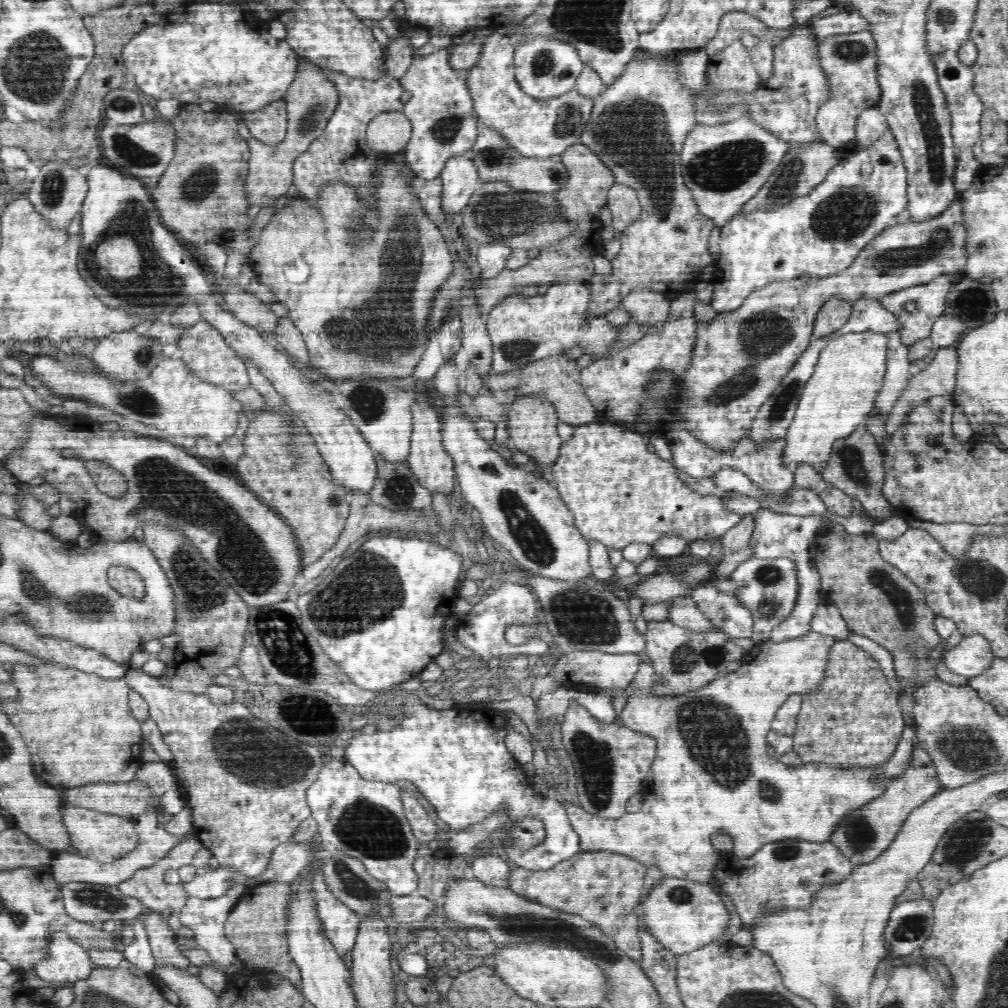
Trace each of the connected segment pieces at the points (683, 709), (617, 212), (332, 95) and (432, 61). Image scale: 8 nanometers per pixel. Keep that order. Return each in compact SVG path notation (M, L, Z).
M812 631L806 636L782 642L757 642L740 660L741 665L736 671L714 679L694 693L680 697L658 697L636 690L628 697L620 718L623 725L634 732L649 734L657 739L657 754L644 788L641 810L624 814L617 821L594 817L569 800L560 780L549 784L546 796L560 801L566 808L572 829L579 836L581 850L630 855L647 867L658 865L666 877L709 883L716 862L710 836L719 830L728 832L733 838L734 853L746 857L757 853L769 842L790 838L818 844L831 842L832 834L846 817L880 797L888 789L890 781L901 777L909 769L916 743L914 727L906 725L894 754L886 763L876 764L875 767L842 768L825 763L790 767L768 756L767 734L776 711L790 695L805 695L812 687L819 685L825 677L828 651L835 642L834 636Z
M616 182L612 185L612 188L609 188L607 194L607 207L610 209L611 215L613 216L613 226L615 230L620 232L628 228L631 223L636 222L641 216L641 204L638 200L636 190Z
M297 56L297 75L289 86L285 96L288 127L285 138L277 145L265 145L262 141L250 137L247 140L251 157L249 160L248 198L251 206L269 205L286 194L293 182L293 162L309 149L309 146L322 134L324 127L334 114L338 104L338 91L335 82L328 80L320 66Z
M476 31L461 33L460 36L458 33L454 33L454 36L451 36L452 44L448 48L442 48L442 50L434 51L425 56L413 56L410 68L408 68L406 74L402 75L402 78L399 78L399 84L403 86L406 92L411 94L411 98L404 103L402 110L411 122L411 137L403 148L402 154L405 155L412 171L426 181L433 181L434 178L438 178L442 170L445 169L446 162L456 156L464 155L467 150L474 146L478 136L478 127L474 117L476 112L464 80L467 72L465 70L456 72L448 63L451 48L458 44L464 44L464 42L472 42L475 35Z

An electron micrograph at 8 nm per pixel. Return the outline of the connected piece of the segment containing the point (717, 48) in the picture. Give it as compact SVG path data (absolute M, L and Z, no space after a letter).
M732 11L721 18L718 32L712 40L708 41L705 51L711 57L713 54L724 50L732 42L738 41L745 32L778 46L785 38L792 36L795 32L799 32L800 29L800 26L794 24L785 29L776 30L774 27L764 24L755 16L740 11Z

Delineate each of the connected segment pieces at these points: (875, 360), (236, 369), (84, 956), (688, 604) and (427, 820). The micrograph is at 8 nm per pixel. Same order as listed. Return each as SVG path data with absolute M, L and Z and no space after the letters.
M855 331L831 339L820 353L818 362L809 381L806 382L794 419L787 428L784 462L795 470L800 463L806 463L817 471L830 458L831 447L839 438L846 438L875 409L875 401L888 368L889 338L880 331Z
M201 319L179 339L182 349L181 358L198 376L203 376L211 383L226 386L230 390L242 390L250 385L249 374L244 359L225 342L224 336L215 330L210 323Z
M66 933L50 938L49 958L36 974L46 982L76 982L88 978L95 968L88 950Z
M689 596L674 597L671 600L668 618L676 626L681 626L693 631L709 631L710 629L720 629L713 626L713 622L707 620L699 612L694 600Z
M402 789L401 799L403 812L418 842L429 843L430 840L441 836L434 820L428 816L428 812L422 808L422 804L414 796L410 796L406 790Z

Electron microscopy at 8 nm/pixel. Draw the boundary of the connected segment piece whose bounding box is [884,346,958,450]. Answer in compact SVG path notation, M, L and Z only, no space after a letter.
M956 346L940 347L935 352L933 360L928 363L928 366L924 370L914 372L908 384L902 389L902 394L898 397L896 405L892 408L890 414L888 414L888 419L885 422L887 438L884 450L890 444L894 430L904 424L905 420L909 417L909 413L914 408L922 405L922 402L929 400L933 396L953 394L954 388L956 388L957 360L958 350L956 350Z

